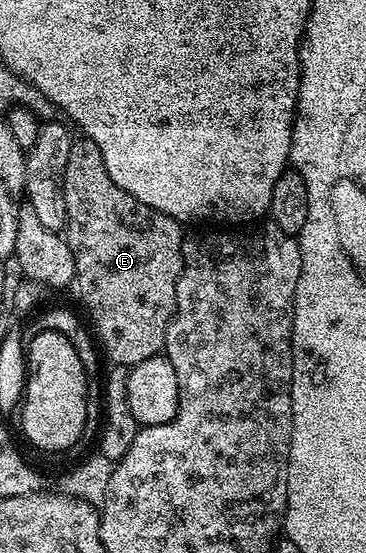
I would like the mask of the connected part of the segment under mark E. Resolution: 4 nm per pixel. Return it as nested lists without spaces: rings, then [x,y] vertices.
[[[87,138],[73,139],[70,146],[64,175],[64,201],[68,219],[66,239],[74,254],[76,271],[74,288],[80,291],[90,324],[92,319],[91,327],[99,347],[108,351],[111,363],[116,366],[141,364],[146,358],[161,355],[168,324],[176,313],[176,287],[184,265],[182,246],[186,232],[180,229],[183,228],[181,221],[146,206],[146,202],[138,202],[134,194],[122,190],[122,186],[110,178],[110,170],[106,170],[102,150]]]

